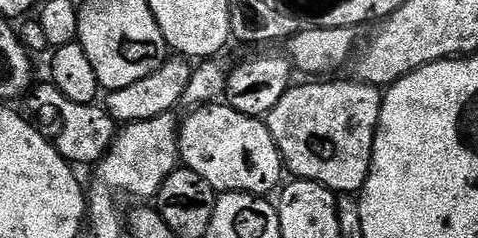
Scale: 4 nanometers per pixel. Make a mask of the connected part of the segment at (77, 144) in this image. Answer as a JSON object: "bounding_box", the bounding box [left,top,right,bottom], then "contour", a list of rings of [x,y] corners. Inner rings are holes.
{"bounding_box":[34,84,116,167],"contour":[[[53,84],[35,85],[34,106],[42,114],[47,114],[52,121],[58,122],[58,131],[52,134],[54,147],[60,152],[60,156],[71,164],[79,167],[93,167],[103,157],[113,143],[116,135],[116,123],[110,114],[98,104],[76,104],[64,96]],[[79,162],[79,163],[78,163]]]}

